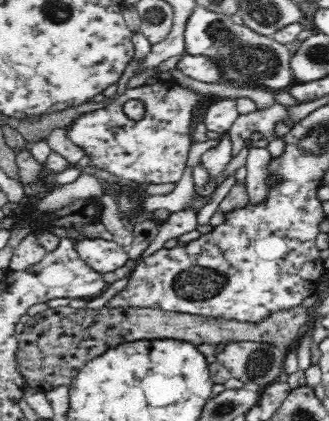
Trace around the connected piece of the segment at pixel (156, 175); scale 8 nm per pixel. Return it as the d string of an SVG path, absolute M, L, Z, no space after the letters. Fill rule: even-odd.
M174 79L168 82L157 80L152 85L143 84L139 87L127 88L122 95L106 107L83 113L67 126L69 128L67 136L75 145L84 149L87 157L91 157L93 166L109 171L121 180L129 179L136 186L142 187L150 183L177 183L185 171L187 155L193 145L191 132L194 131L195 117L198 112L204 111L212 100L212 97L203 96L201 93L182 87ZM133 99L142 101L145 106L145 115L137 121L127 117L123 110L123 105Z

